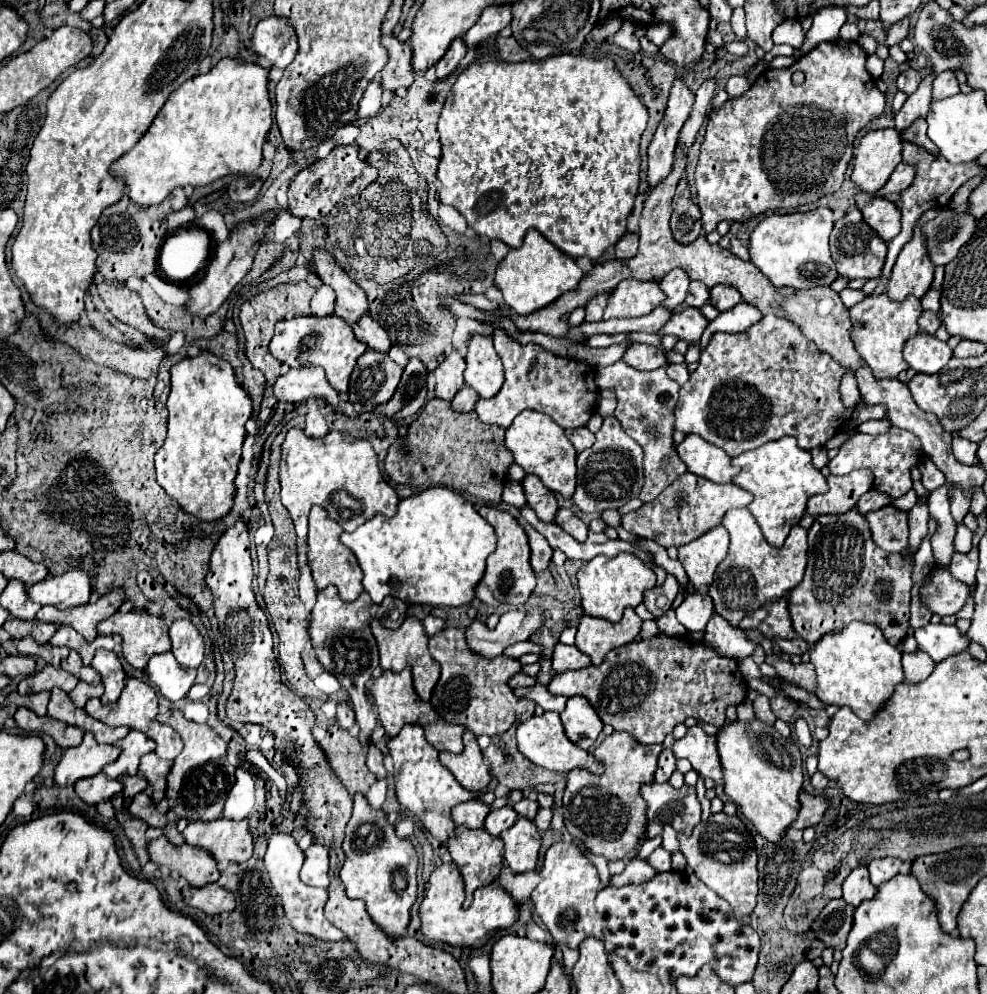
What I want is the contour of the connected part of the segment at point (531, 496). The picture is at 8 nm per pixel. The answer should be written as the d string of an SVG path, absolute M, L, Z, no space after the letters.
M527 476L523 480L523 490L527 496L527 504L535 510L539 520L543 522L555 522L555 512L557 512L557 498L555 494L545 488L545 484L537 476Z

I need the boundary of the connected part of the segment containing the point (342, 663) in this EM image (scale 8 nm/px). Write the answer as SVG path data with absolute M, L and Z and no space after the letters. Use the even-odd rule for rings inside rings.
M327 586L325 590L319 590L319 594L317 594L317 602L311 612L311 628L309 628L315 656L319 658L319 662L323 664L325 670L329 670L333 676L337 676L337 680L341 682L341 686L349 692L349 696L353 700L351 704L353 704L357 722L361 726L359 740L363 746L367 746L371 732L375 728L375 722L377 722L375 706L369 702L367 688L365 688L373 670L379 666L377 642L369 628L371 620L377 616L379 616L381 624L385 624L387 628L399 628L403 624L403 620L407 618L407 604L389 596L383 600L383 604L375 606L371 602L371 598L367 596L367 592L363 592L355 602L343 602L337 594L337 588ZM321 656L325 656L325 658L321 660Z

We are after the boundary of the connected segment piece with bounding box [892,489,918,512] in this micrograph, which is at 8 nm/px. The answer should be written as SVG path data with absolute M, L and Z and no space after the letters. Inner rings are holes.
M914 489L910 490L908 493L902 497L894 500L892 503L895 508L908 512L918 501L918 495Z

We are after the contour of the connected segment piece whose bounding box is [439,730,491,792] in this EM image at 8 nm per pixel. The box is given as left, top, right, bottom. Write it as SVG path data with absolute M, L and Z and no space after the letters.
M465 730L463 742L465 742L465 750L461 754L441 752L439 760L443 766L447 766L453 772L453 776L457 778L457 782L463 788L467 788L471 792L479 792L483 788L487 788L487 784L491 782L491 774L483 762L483 754L477 746L475 734Z

